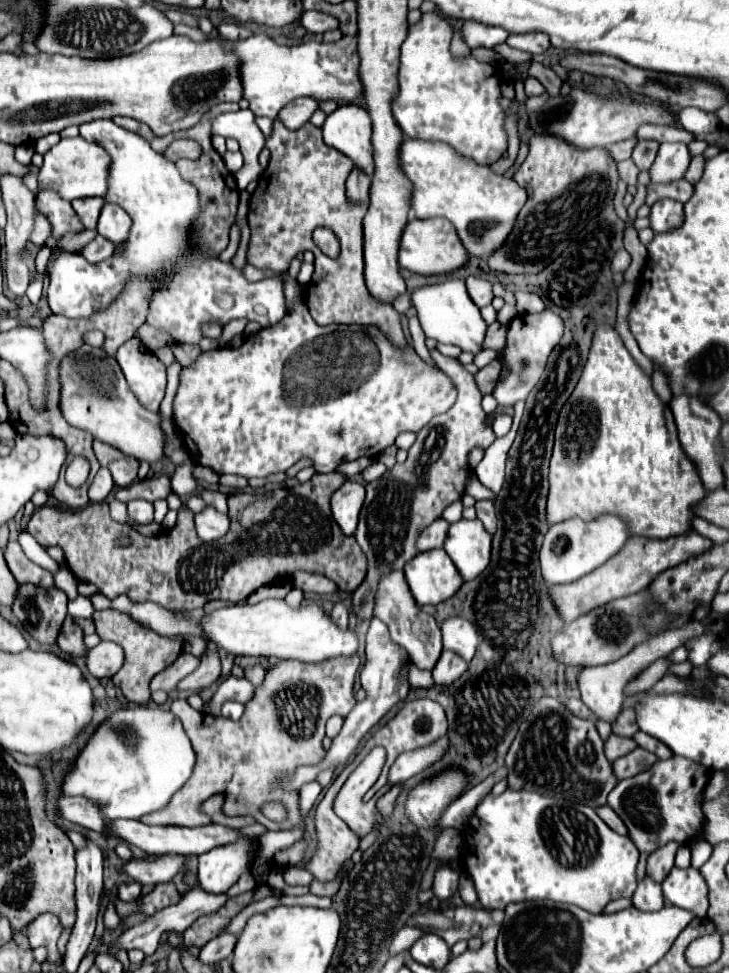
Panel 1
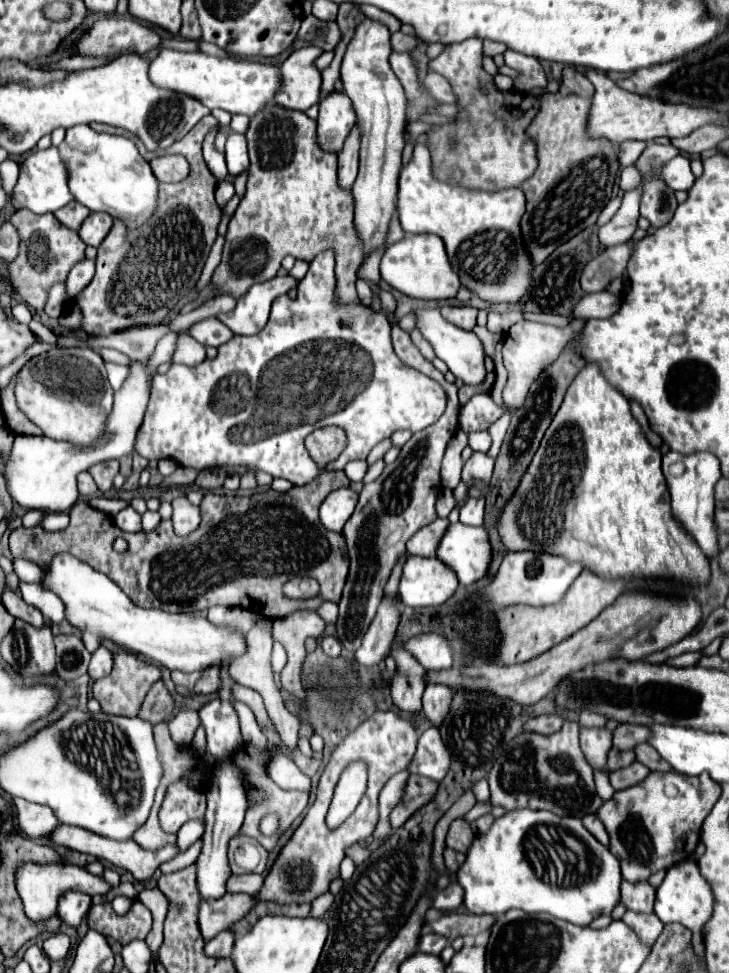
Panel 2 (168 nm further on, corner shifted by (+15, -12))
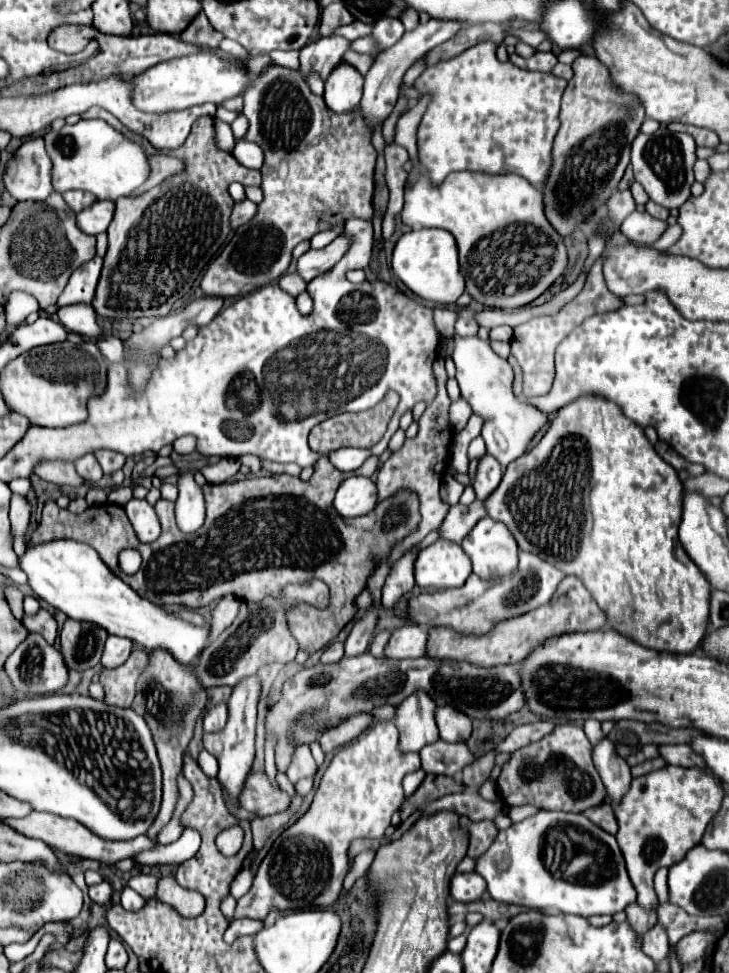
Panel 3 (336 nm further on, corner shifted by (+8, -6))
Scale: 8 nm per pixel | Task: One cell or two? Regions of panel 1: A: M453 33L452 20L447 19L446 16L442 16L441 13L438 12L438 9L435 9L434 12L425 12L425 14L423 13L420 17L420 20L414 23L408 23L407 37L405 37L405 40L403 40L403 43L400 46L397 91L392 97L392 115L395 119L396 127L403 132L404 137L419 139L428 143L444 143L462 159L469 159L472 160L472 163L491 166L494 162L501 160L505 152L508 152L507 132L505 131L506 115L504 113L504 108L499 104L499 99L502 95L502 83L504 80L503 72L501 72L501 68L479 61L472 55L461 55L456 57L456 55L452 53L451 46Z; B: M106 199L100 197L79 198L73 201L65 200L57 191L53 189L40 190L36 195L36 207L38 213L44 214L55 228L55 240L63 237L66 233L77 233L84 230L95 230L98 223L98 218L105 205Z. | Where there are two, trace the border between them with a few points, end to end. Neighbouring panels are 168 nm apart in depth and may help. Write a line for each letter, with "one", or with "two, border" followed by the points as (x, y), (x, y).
A: one
B: two, border (71, 201), (72, 209), (84, 227)

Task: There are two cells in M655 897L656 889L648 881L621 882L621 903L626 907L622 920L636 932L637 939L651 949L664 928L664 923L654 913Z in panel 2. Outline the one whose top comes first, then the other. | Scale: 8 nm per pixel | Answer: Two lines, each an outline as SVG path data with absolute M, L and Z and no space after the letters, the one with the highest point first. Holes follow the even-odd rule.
M648 881L639 883L621 882L621 903L626 911L637 914L654 913L656 889L652 888Z
M626 911L622 918L624 923L636 932L637 939L641 941L647 948L653 948L656 939L660 937L664 923L656 916L656 913L637 914L631 911Z

